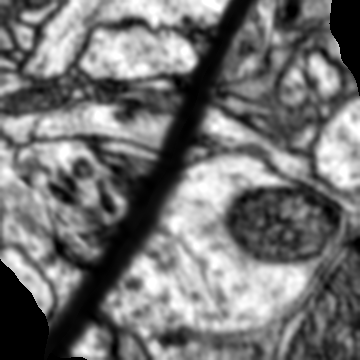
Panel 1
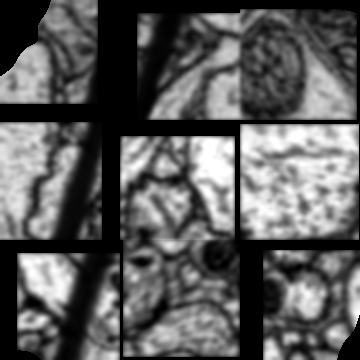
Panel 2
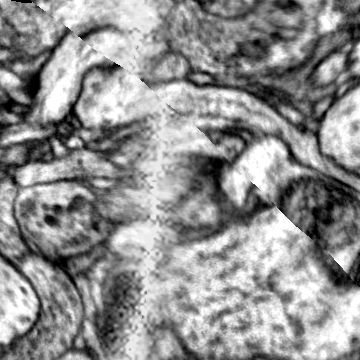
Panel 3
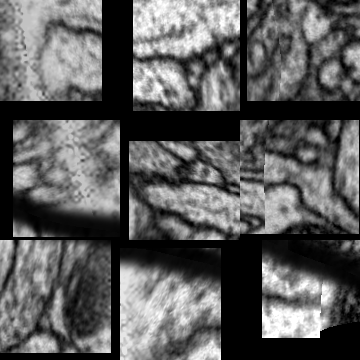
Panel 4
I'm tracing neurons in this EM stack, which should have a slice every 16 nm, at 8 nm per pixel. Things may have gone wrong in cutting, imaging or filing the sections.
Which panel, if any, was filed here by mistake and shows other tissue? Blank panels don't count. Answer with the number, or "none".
none

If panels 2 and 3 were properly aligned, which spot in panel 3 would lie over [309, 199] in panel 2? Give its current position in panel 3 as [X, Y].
[224, 319]

